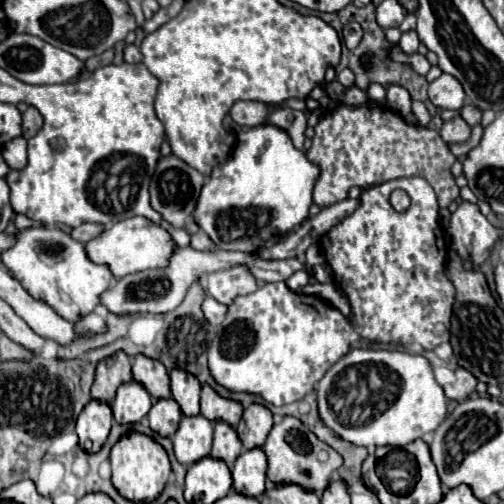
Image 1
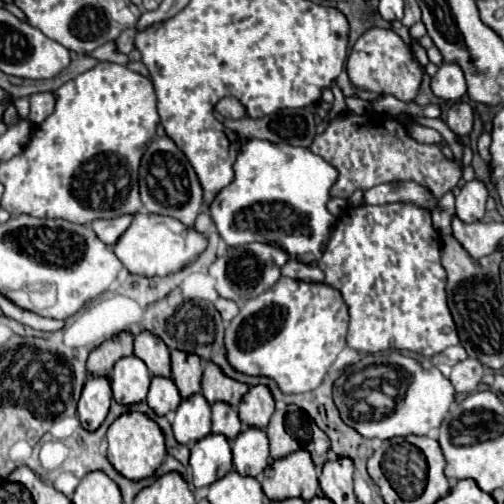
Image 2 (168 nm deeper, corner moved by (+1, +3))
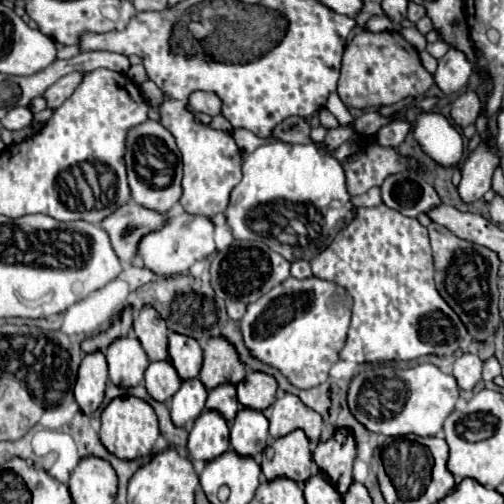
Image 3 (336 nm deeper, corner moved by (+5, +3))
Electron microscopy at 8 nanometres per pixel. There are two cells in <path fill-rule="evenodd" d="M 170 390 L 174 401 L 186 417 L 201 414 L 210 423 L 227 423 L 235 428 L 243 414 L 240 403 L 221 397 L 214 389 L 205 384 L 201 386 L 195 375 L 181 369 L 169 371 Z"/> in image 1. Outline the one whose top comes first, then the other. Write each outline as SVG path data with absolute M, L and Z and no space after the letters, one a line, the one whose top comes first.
M172 369L169 376L171 399L178 403L182 415L192 417L201 414L201 383L196 376L181 369Z
M207 384L201 386L200 405L201 415L210 423L227 423L232 428L237 426L244 410L240 403L221 397Z

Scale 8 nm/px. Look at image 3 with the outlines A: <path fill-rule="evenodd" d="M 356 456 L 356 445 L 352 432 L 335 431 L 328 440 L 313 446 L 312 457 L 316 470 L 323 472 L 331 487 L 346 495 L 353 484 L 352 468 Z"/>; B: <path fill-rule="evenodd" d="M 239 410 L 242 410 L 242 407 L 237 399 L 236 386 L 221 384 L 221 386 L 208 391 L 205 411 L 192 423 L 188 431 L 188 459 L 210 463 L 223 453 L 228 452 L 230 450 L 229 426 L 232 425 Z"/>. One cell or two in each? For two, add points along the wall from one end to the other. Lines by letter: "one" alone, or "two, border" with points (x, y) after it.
A: one
B: two, border (205, 411), (216, 411), (228, 426)

